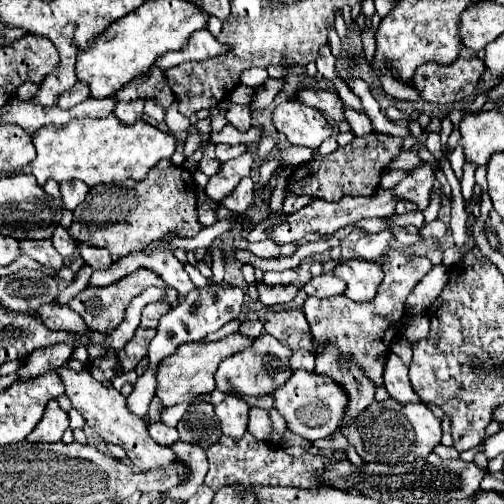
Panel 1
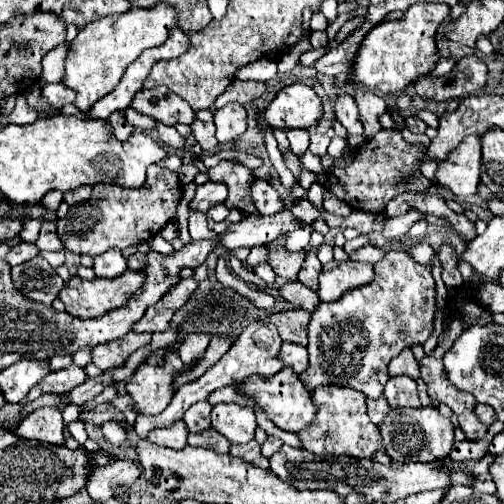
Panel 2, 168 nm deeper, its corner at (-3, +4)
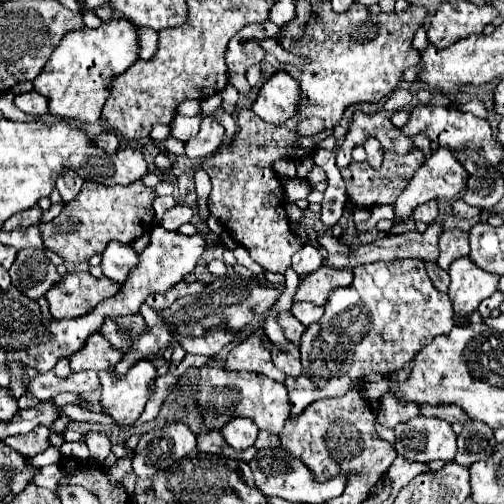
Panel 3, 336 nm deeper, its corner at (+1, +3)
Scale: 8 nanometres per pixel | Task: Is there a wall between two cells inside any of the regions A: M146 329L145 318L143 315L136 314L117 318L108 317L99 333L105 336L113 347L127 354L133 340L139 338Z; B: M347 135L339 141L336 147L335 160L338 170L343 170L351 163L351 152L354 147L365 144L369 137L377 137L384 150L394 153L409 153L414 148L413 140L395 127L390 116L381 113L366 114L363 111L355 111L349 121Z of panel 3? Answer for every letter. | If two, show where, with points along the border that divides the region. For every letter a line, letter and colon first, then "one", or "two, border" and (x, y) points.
A: one
B: one

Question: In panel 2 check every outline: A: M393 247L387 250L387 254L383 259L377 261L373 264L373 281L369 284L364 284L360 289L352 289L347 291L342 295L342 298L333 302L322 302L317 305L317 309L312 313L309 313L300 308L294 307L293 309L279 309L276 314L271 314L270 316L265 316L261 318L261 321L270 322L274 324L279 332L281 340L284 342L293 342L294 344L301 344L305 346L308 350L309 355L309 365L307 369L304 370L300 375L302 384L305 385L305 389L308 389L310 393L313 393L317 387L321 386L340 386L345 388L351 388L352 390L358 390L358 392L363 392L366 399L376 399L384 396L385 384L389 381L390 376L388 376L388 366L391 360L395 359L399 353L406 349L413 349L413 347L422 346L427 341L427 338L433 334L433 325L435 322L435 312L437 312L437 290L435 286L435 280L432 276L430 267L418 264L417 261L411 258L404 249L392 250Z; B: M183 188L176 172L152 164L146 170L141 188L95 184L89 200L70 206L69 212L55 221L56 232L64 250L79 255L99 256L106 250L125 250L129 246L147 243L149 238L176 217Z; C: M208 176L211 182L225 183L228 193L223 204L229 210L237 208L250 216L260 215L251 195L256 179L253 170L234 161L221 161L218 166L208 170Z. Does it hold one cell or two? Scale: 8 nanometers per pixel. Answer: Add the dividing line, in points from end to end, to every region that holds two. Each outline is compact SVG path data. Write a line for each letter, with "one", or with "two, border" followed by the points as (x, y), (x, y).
A: two, border (312, 313), (307, 324), (306, 347)
B: one
C: one

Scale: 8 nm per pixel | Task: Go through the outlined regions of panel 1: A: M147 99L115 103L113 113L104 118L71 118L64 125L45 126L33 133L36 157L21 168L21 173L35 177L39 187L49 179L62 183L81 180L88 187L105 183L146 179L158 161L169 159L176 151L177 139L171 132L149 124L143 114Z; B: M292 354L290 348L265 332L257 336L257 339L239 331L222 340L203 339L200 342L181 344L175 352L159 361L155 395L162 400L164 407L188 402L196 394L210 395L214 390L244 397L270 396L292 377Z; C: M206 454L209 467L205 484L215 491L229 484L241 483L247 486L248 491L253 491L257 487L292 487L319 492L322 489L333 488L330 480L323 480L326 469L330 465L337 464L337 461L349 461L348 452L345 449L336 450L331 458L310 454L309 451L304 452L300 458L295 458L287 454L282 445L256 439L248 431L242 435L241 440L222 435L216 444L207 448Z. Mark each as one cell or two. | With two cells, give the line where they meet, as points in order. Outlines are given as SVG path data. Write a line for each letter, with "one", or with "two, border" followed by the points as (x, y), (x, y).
A: two, border (112, 114), (123, 123), (131, 123), (138, 117), (143, 116)
B: two, border (254, 339), (246, 347), (228, 355), (217, 366), (214, 372), (215, 387), (217, 389)
C: one

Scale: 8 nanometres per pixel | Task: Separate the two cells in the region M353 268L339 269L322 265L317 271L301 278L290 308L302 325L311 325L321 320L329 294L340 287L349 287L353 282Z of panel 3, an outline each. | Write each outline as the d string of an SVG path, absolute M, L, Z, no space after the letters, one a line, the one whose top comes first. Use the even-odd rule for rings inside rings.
M322 265L317 271L301 278L294 301L308 301L317 306L327 304L329 294L340 287L349 287L353 282L353 268L339 269Z
M294 301L290 312L302 325L308 326L321 320L324 315L324 306L317 306L308 301Z

